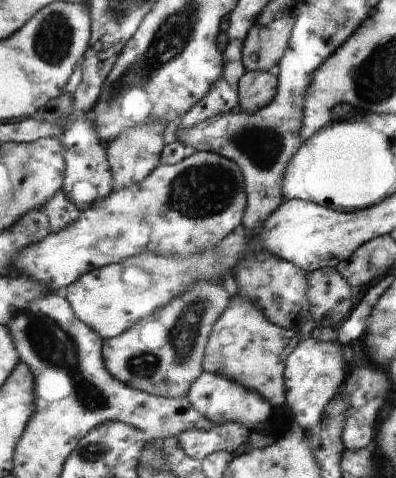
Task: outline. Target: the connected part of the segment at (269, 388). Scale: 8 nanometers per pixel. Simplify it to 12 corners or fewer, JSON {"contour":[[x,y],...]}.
{"contour":[[233,295],[206,344],[205,371],[285,406],[299,344]]}

